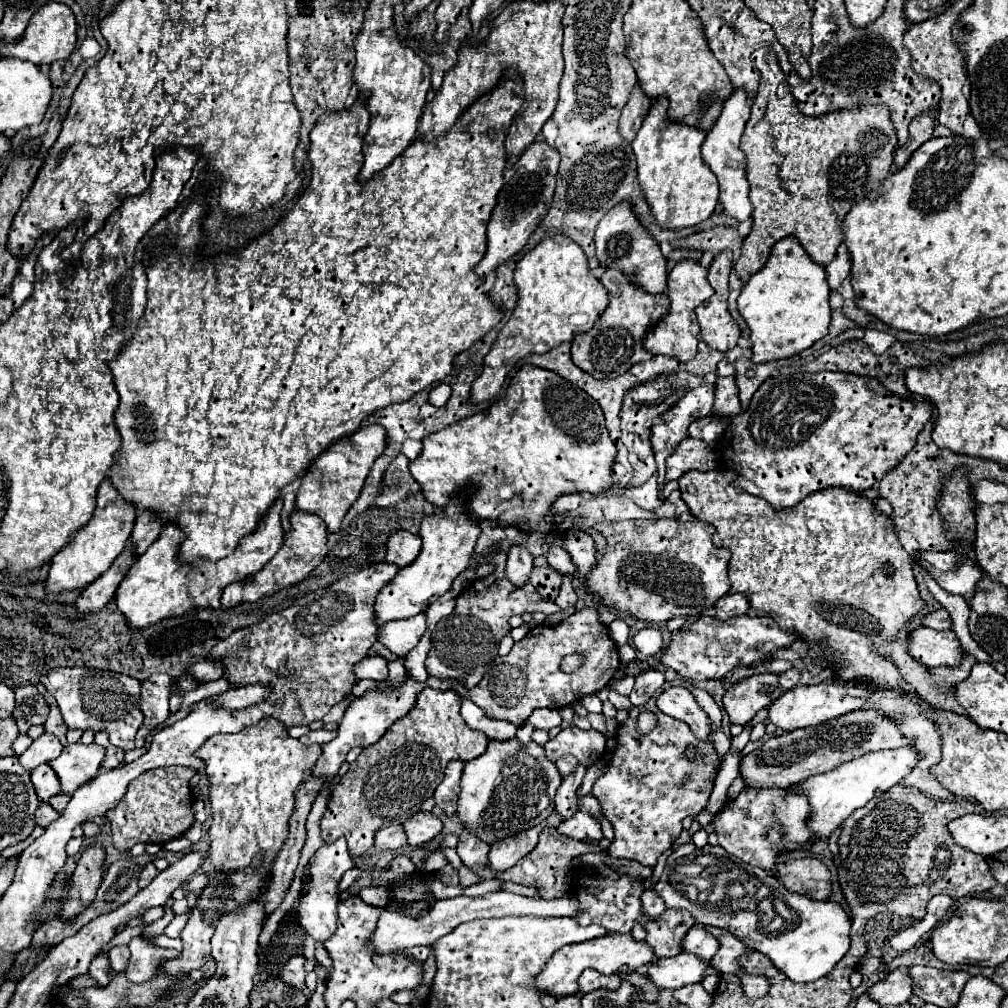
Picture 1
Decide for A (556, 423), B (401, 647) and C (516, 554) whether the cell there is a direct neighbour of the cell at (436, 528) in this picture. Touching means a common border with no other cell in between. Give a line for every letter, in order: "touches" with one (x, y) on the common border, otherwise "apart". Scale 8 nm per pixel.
A: touches (470, 512)
B: touches (400, 619)
C: apart

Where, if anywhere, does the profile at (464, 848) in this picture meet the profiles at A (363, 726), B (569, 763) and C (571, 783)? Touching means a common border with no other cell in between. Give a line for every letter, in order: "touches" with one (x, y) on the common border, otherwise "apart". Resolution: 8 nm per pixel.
A: apart
B: apart
C: apart

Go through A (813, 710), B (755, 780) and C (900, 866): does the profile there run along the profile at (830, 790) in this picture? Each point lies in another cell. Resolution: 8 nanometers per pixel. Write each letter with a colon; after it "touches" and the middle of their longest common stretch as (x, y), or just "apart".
A: apart
B: touches (847, 761)
C: touches (849, 816)

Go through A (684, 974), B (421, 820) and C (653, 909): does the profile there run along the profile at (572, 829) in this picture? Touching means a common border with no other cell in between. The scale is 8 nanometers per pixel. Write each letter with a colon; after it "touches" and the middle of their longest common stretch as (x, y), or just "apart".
A: apart
B: apart
C: apart

